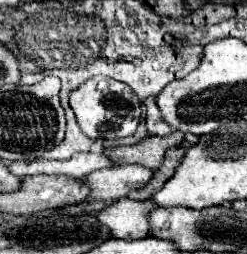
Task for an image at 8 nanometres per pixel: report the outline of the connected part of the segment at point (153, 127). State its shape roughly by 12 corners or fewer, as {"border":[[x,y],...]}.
{"border":[[154,97],[146,105],[146,129],[150,135],[168,135],[170,129],[156,109]]}

